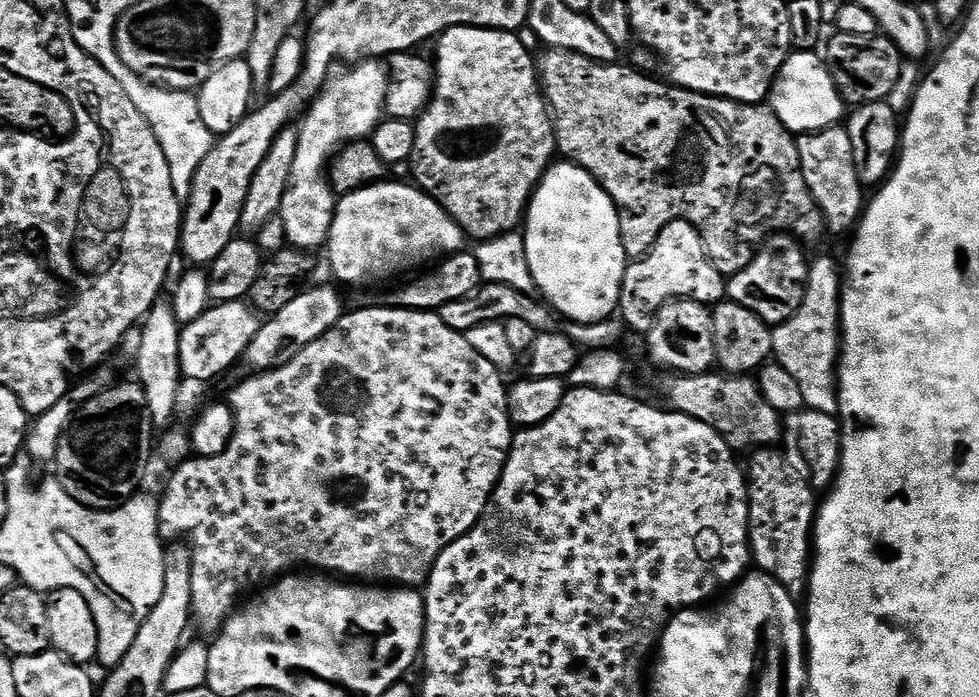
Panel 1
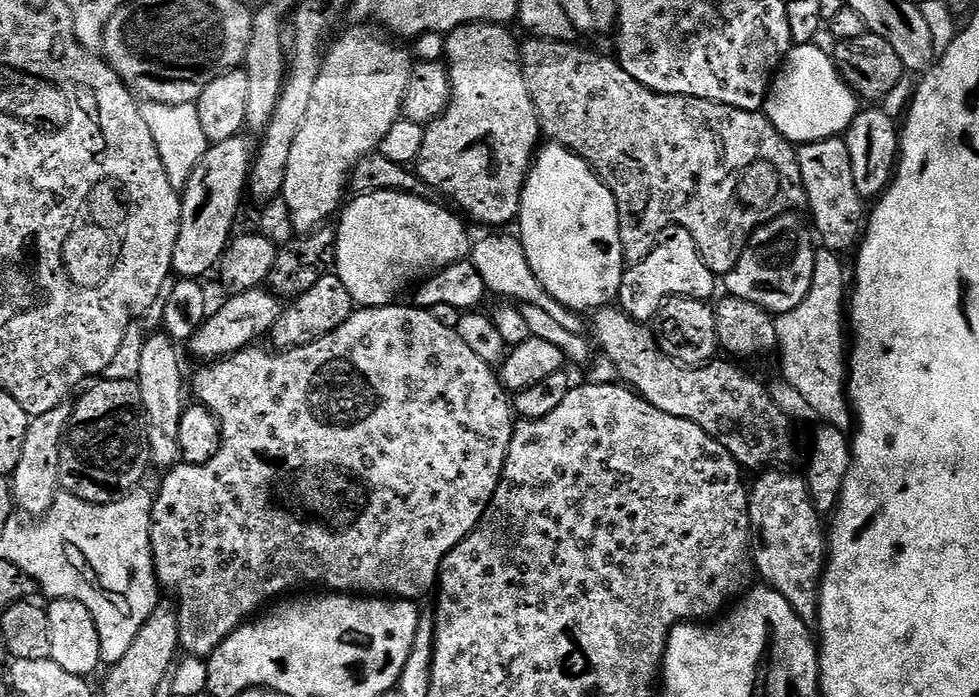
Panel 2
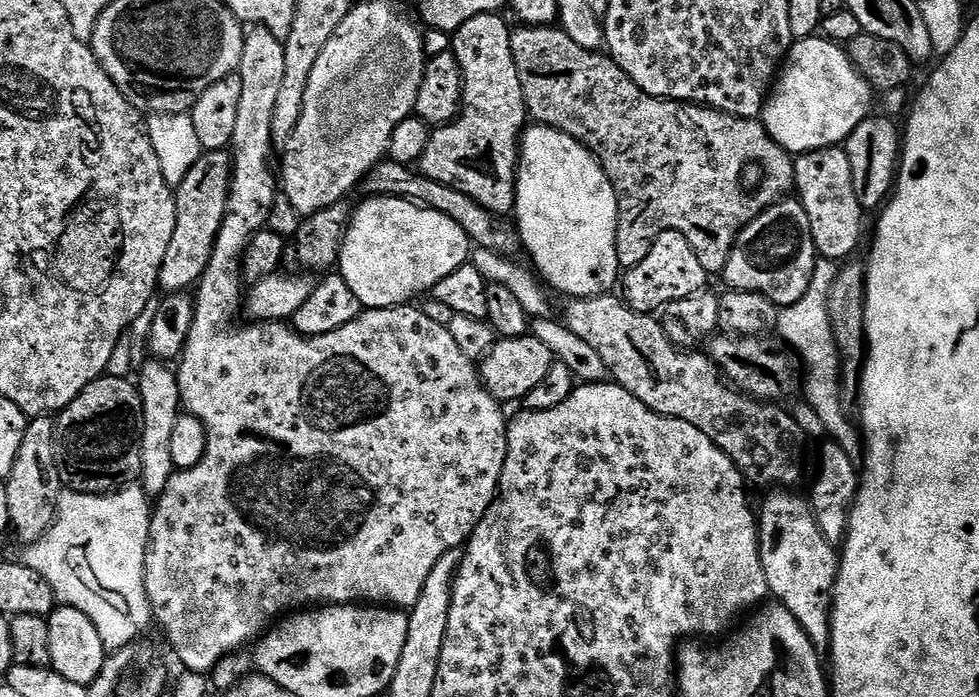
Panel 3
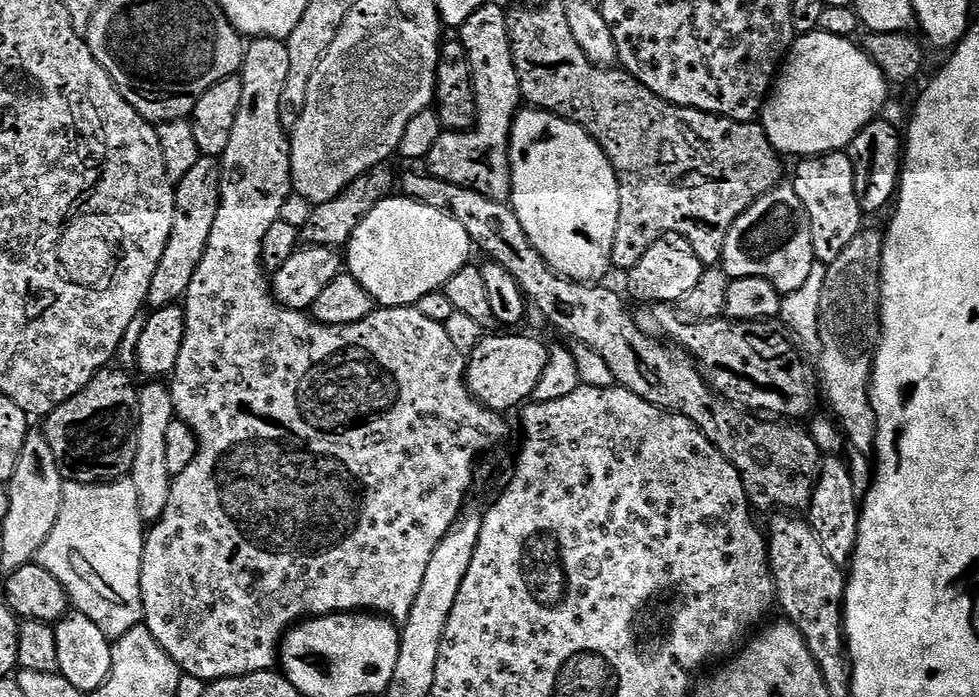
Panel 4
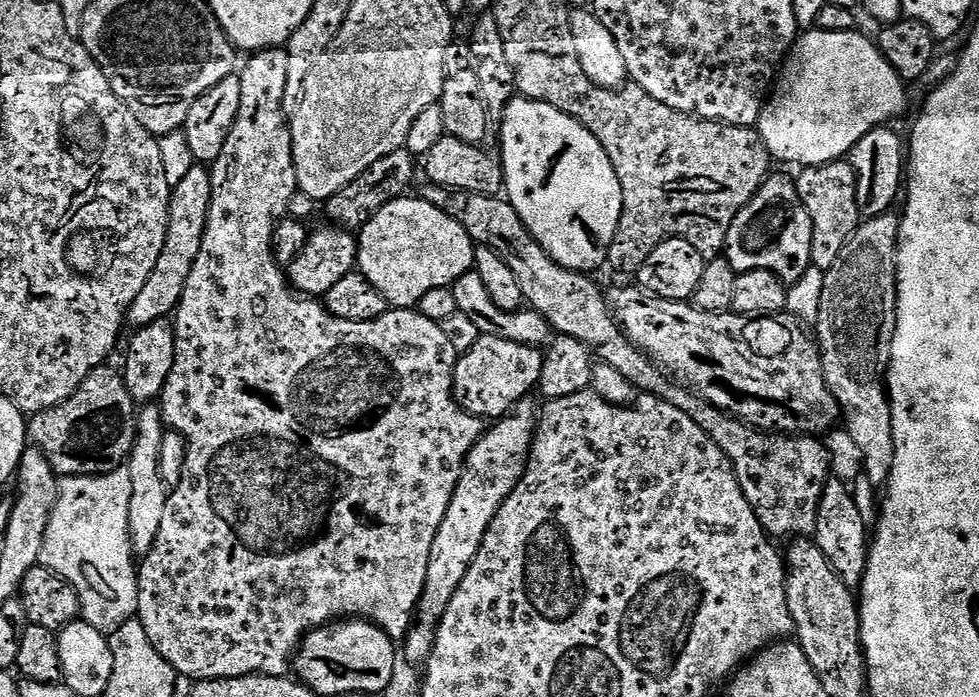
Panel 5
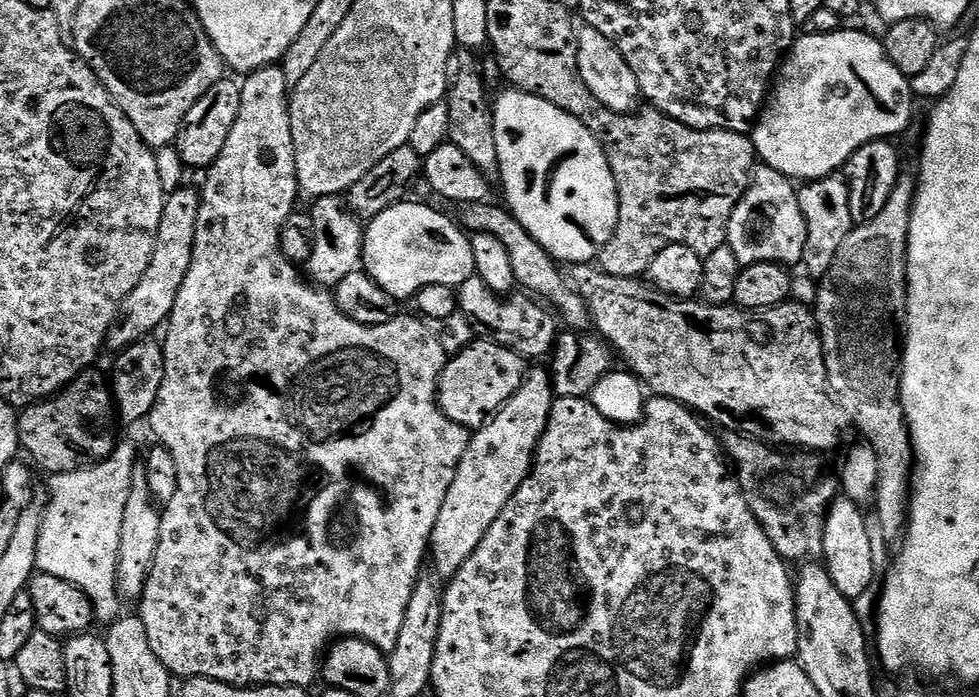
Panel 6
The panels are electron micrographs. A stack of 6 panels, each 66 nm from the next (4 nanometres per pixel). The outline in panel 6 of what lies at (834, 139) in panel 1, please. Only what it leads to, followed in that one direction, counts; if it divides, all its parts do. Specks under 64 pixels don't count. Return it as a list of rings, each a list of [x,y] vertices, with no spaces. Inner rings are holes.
[[[833,174],[820,180],[809,180],[798,188],[798,206],[802,206],[802,218],[806,218],[806,254],[803,271],[813,278],[822,278],[834,266],[834,258],[846,242],[846,234],[854,227],[850,214],[850,186],[847,175]]]

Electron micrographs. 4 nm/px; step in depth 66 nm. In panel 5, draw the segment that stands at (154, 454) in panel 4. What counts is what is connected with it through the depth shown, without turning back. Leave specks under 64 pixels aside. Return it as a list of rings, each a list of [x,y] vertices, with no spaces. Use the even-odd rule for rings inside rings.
[[[148,402],[139,409],[136,418],[136,437],[132,443],[132,450],[126,460],[126,467],[130,470],[130,542],[133,553],[142,558],[154,546],[154,538],[158,538],[158,529],[162,526],[162,513],[166,510],[170,489],[162,482],[162,474],[158,474],[158,454],[162,450],[162,438],[166,431],[164,415],[160,413],[155,403]]]

